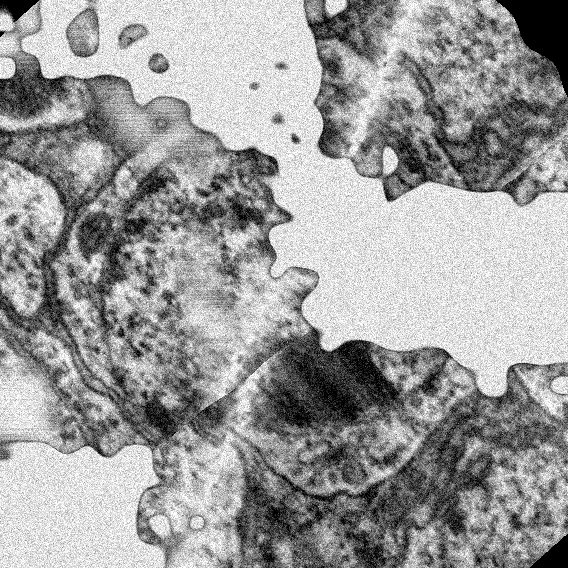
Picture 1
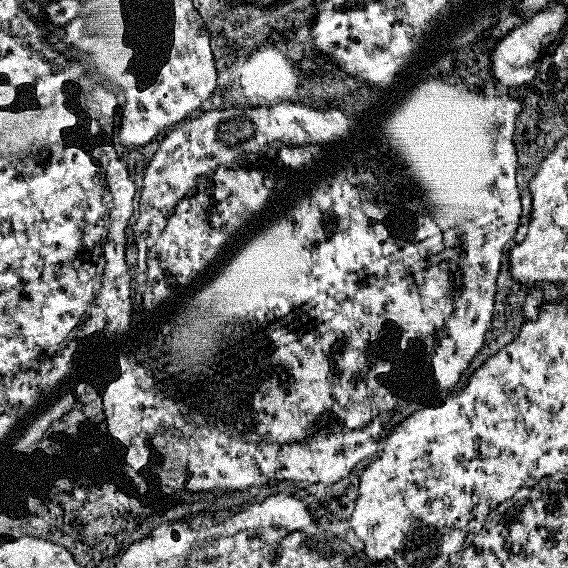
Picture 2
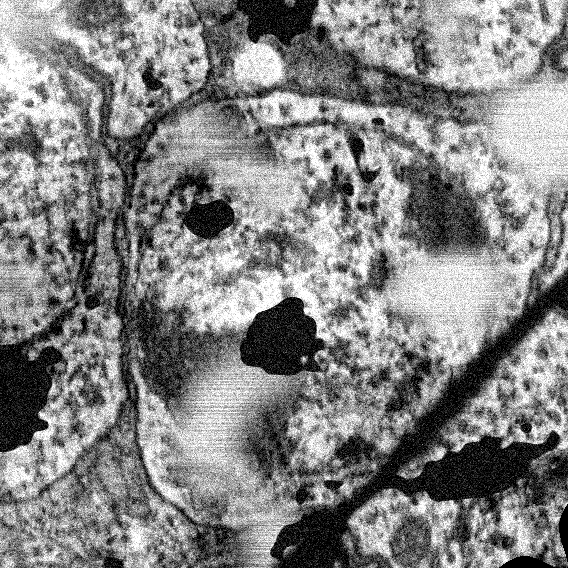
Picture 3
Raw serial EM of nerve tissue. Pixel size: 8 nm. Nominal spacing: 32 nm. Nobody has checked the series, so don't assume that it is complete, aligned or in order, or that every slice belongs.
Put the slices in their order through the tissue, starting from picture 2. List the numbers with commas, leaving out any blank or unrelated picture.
2, 3, 1

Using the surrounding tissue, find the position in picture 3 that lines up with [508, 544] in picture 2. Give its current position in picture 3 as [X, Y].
[493, 530]

